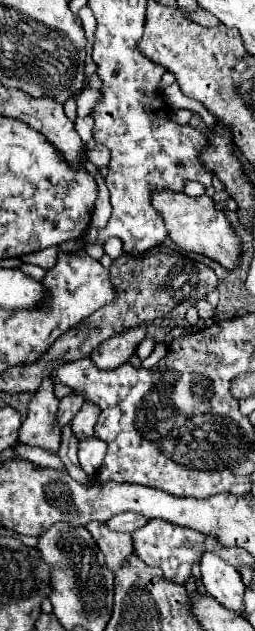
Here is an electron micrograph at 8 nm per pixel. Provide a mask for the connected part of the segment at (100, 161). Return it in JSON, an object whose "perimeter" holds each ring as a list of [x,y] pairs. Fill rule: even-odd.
{"perimeter":[[[97,144],[97,148],[93,148],[93,150],[87,150],[87,156],[97,168],[109,166],[109,150],[103,144]]]}

